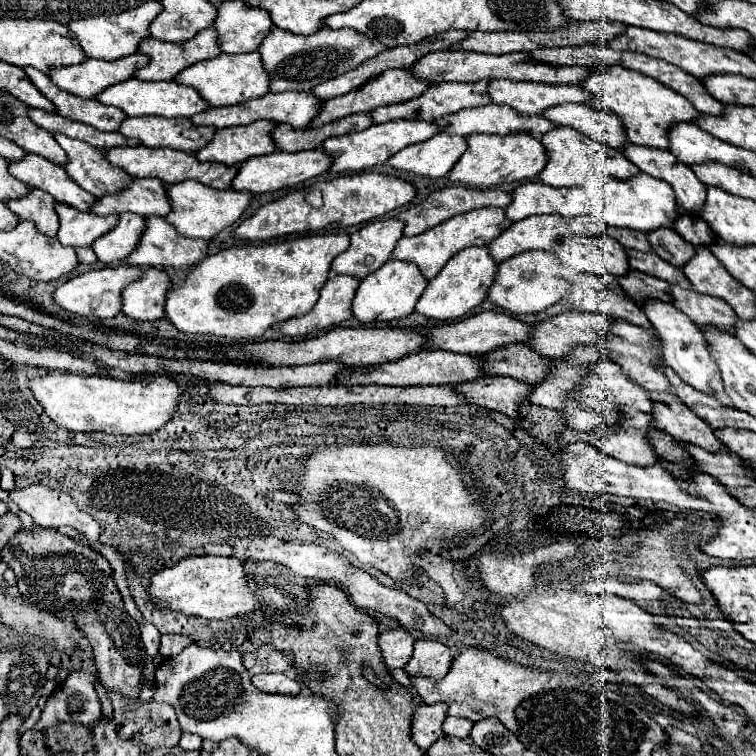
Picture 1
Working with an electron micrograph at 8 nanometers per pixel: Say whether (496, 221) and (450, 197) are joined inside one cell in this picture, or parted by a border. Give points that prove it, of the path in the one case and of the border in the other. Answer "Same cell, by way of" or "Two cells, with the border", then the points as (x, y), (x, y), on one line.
Two cells, with the border (404, 235), (408, 237), (418, 236), (455, 216), (459, 216), (459, 214), (464, 214), (471, 210), (488, 207), (505, 209)

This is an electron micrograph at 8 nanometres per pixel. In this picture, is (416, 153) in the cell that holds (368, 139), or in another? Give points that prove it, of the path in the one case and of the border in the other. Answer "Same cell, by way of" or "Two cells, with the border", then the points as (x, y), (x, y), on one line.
Two cells, with the border (386, 164), (391, 156), (400, 152), (403, 148), (411, 146), (411, 144), (425, 142), (425, 140), (435, 137), (440, 131)

